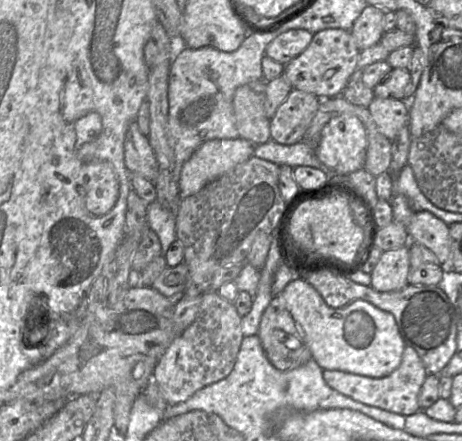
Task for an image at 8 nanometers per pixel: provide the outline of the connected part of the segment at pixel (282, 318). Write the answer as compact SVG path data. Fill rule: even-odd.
M281 295L274 296L262 314L257 336L268 360L280 371L298 368L312 358L305 337Z

